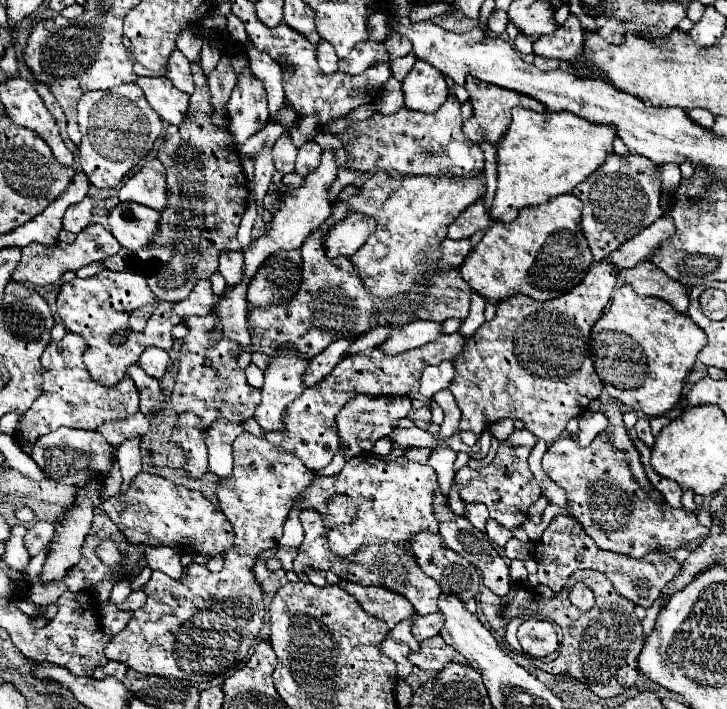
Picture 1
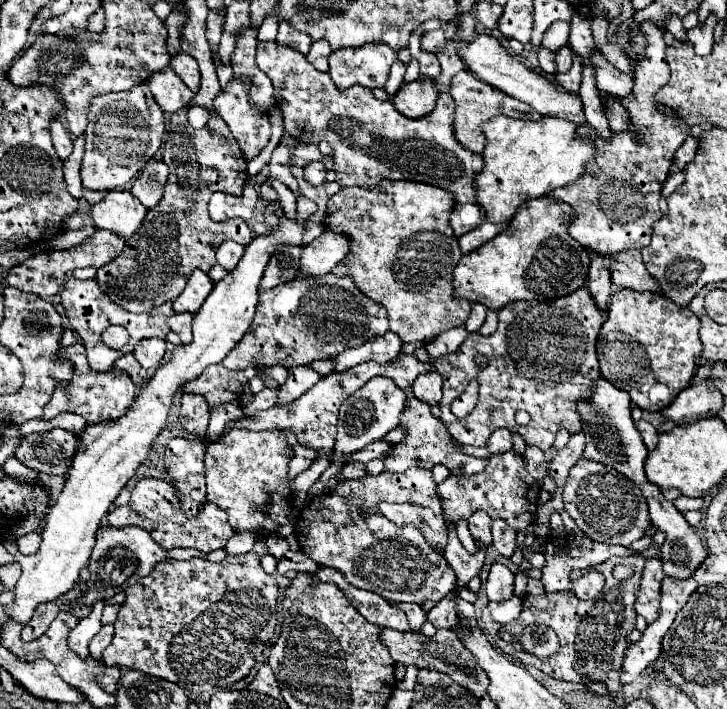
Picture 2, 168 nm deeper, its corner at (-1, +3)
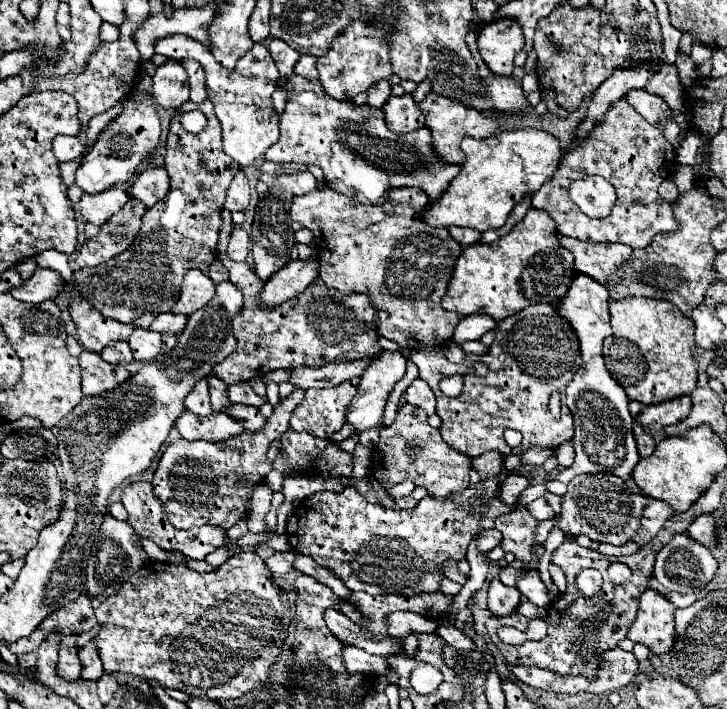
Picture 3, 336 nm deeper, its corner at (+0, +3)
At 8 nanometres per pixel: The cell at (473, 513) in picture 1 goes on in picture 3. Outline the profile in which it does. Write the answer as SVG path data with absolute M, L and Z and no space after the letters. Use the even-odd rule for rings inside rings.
M483 529L477 535L477 543L479 543L479 549L491 551L501 543L501 533L497 529Z

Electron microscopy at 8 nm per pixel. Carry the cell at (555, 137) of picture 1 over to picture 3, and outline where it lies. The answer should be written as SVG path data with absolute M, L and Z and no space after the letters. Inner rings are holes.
M519 129L519 131L503 131L497 135L491 135L483 141L475 141L471 137L465 137L461 141L461 151L465 153L465 161L461 163L461 171L459 175L449 183L449 187L445 189L445 193L429 203L417 217L421 221L425 221L431 227L471 227L479 233L485 233L489 229L499 229L505 219L509 217L511 209L525 197L525 193L535 193L543 181L551 179L557 165L559 165L559 157L561 157L561 149L559 149L559 141L557 137L539 131L539 129Z

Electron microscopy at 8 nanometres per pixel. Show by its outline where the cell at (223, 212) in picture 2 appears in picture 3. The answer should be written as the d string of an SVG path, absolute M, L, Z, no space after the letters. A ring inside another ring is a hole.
M221 211L223 225L219 229L217 259L227 267L229 281L243 291L245 303L237 317L231 319L233 335L237 339L237 349L215 365L213 373L219 375L227 385L235 385L249 379L261 379L275 369L295 369L295 367L321 367L331 361L359 361L375 357L379 347L379 333L373 325L375 307L365 295L339 297L335 289L327 289L317 279L317 285L309 285L299 297L275 307L263 309L257 303L259 289L263 281L247 263L235 263L227 257L227 243L231 237L231 213Z

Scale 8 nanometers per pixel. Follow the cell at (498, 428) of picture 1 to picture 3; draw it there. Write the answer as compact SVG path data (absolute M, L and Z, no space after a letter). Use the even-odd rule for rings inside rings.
M489 451L479 457L471 457L471 469L475 469L481 477L497 477L503 469L501 453Z

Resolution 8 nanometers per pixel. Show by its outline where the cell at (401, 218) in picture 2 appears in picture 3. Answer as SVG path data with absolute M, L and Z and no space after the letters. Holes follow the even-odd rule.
M315 189L293 199L291 207L291 219L299 221L315 235L319 277L323 283L343 295L365 293L377 309L379 335L411 349L443 347L459 323L457 313L449 313L441 307L441 297L449 285L461 245L447 233L447 229L431 229L431 225L427 227L423 221L413 217L419 209L425 209L427 203L429 199L421 189L393 189L385 205L365 205L333 189Z

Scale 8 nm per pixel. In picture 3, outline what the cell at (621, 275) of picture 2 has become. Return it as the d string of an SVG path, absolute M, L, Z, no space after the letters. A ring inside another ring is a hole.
M559 235L559 243L575 257L575 271L585 273L605 285L607 277L631 255L631 247L623 243L585 243Z

